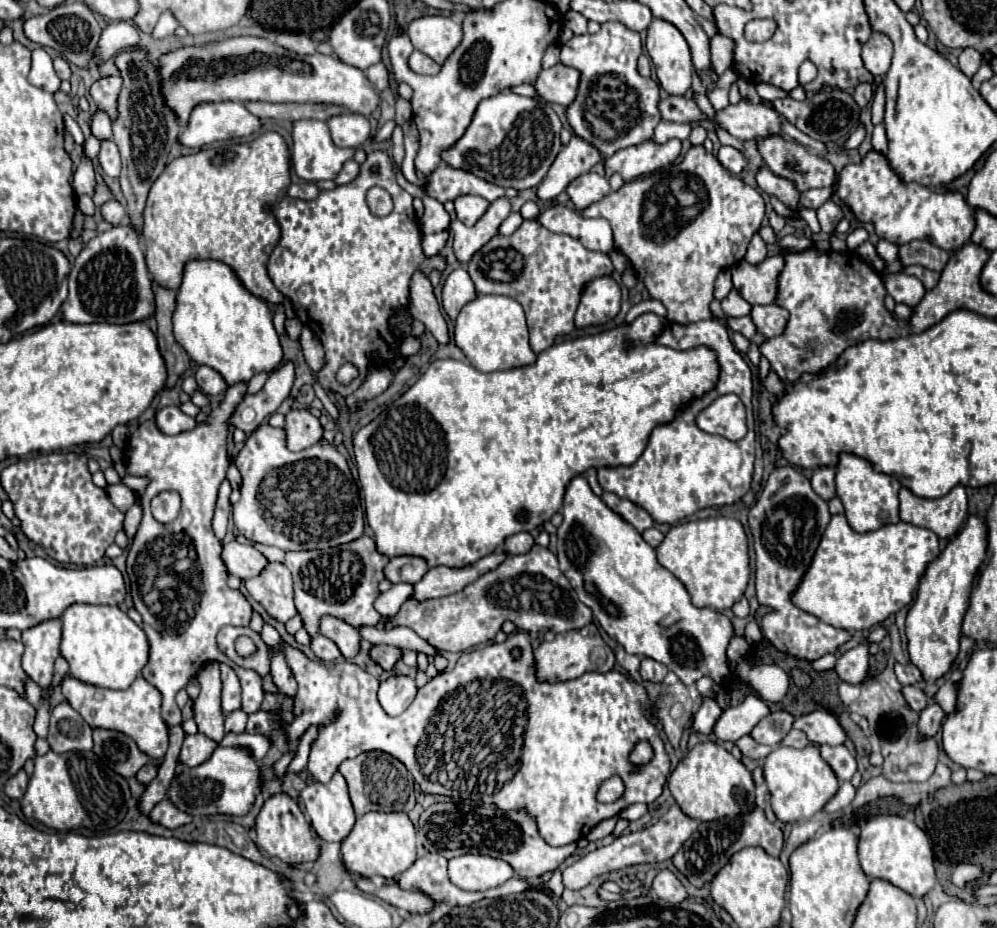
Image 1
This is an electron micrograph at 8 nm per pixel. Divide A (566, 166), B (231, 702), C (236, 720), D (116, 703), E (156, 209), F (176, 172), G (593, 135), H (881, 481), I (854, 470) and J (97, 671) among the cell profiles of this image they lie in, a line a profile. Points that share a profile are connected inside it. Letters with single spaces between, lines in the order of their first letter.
A
B
C
D
E F
G
H I
J

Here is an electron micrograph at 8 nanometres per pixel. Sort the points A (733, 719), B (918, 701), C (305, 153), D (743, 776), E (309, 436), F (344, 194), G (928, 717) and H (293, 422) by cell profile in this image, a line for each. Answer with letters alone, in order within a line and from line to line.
A
B
C
D
E H
F
G

